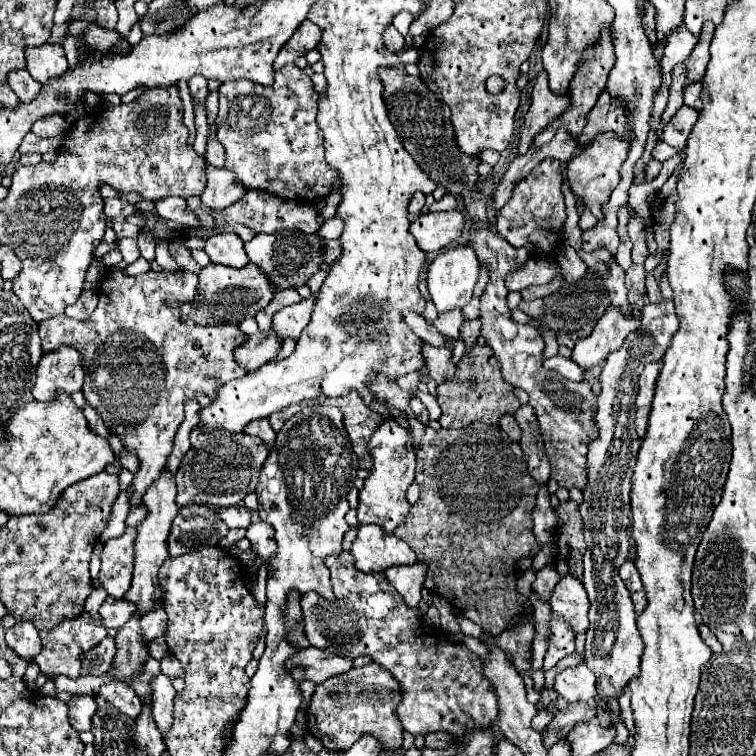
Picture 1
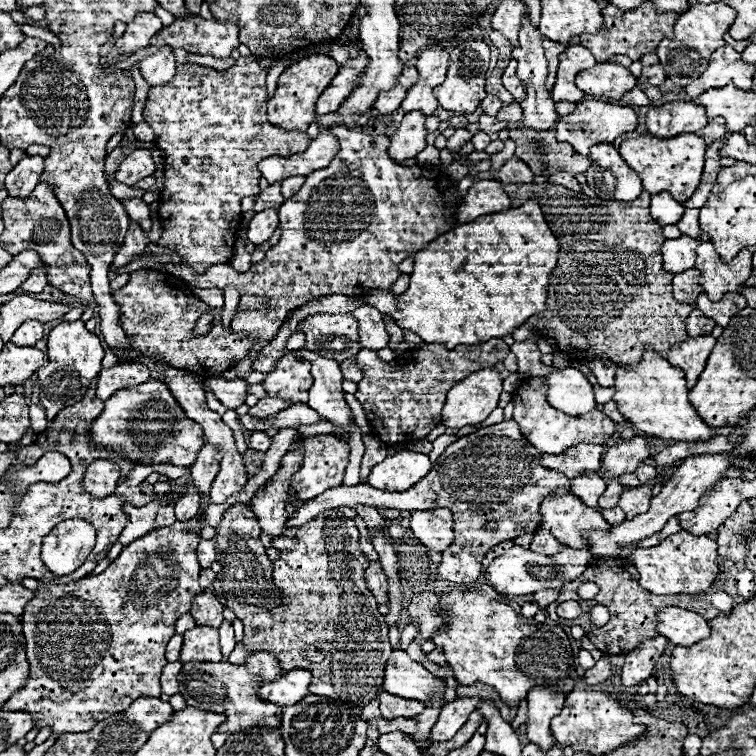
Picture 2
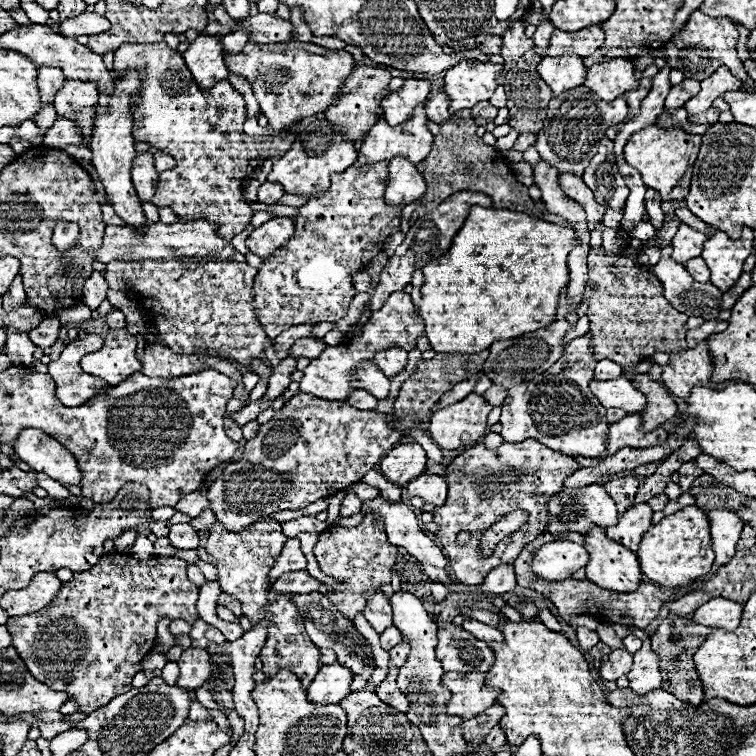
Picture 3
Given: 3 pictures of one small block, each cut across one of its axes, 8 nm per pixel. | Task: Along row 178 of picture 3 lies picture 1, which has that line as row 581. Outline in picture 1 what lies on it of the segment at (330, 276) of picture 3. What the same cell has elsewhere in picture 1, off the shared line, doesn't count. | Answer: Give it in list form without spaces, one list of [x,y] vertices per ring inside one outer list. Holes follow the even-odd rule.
[[[342,552],[340,556],[330,556],[326,560],[326,566],[332,574],[334,582],[334,594],[336,600],[320,598],[316,592],[306,592],[300,598],[302,606],[302,620],[304,620],[304,632],[312,646],[324,648],[332,654],[344,654],[350,658],[356,656],[370,656],[376,664],[386,668],[402,690],[402,702],[396,708],[396,716],[402,722],[404,730],[410,734],[430,734],[430,732],[448,732],[450,736],[462,736],[466,732],[466,722],[476,720],[482,726],[490,726],[496,722],[496,694],[492,692],[492,686],[484,676],[480,676],[480,658],[470,652],[466,646],[460,648],[452,644],[450,640],[434,642],[428,640],[428,635],[433,630],[425,624],[420,624],[420,612],[418,608],[408,608],[404,598],[392,588],[392,584],[384,582],[384,574],[370,572],[364,574],[354,568],[354,560],[350,552]]]

